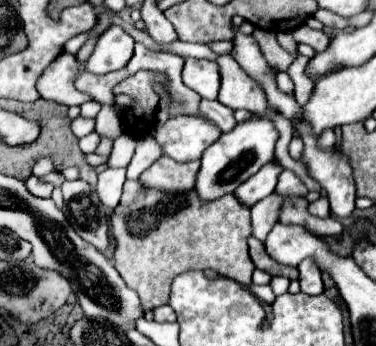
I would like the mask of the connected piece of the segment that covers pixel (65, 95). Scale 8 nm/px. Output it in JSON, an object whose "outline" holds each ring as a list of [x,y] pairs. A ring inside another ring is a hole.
{"outline":[[[63,52],[41,74],[41,78],[37,80],[37,90],[43,100],[53,100],[65,106],[81,106],[91,96],[77,92],[73,86],[73,78],[75,78],[75,56]]]}

